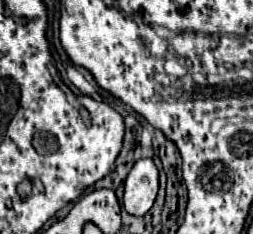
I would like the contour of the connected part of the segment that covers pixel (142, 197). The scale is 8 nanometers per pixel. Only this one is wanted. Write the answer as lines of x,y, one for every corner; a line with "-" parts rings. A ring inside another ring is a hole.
143,158
137,160
125,180
123,192
123,208
133,216
145,216
157,196
159,176
153,160

